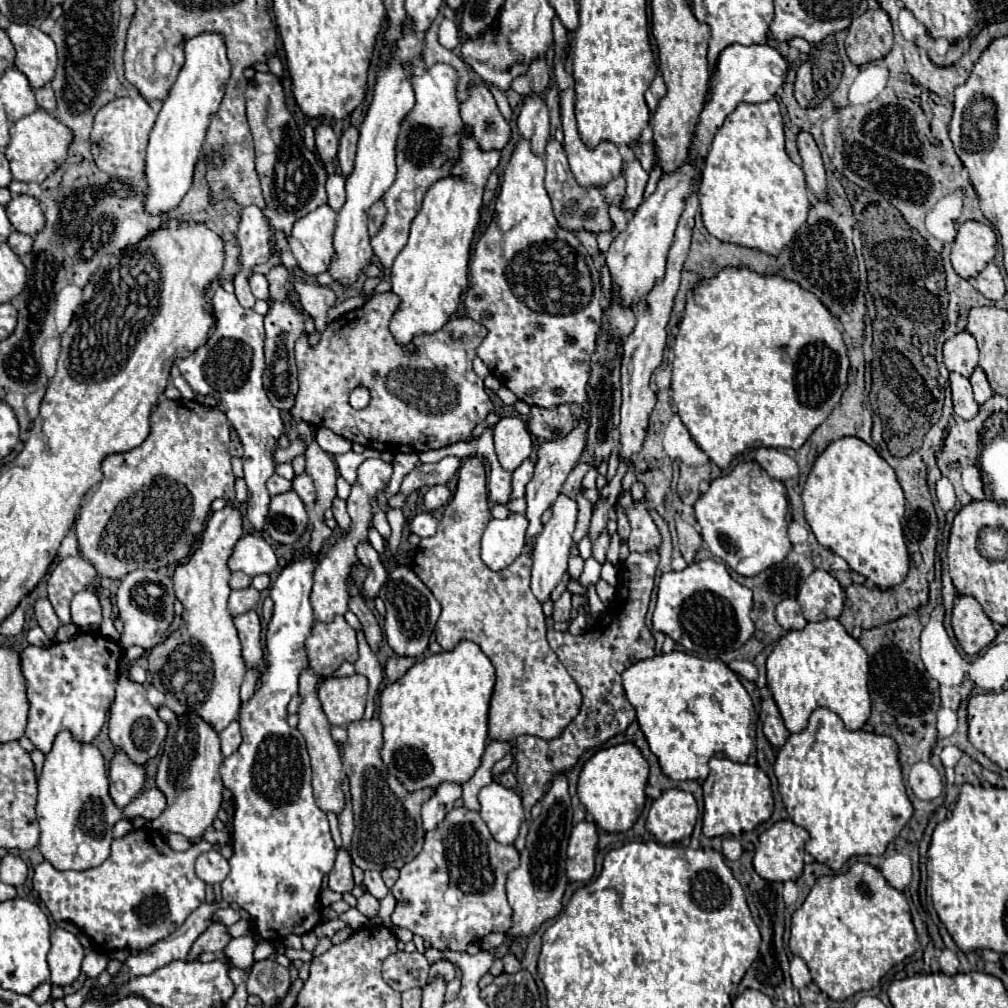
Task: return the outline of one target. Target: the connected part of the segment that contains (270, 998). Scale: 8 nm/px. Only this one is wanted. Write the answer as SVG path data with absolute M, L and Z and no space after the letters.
M273 959L257 961L247 977L247 993L261 997L263 1003L277 1003L289 991L289 969Z

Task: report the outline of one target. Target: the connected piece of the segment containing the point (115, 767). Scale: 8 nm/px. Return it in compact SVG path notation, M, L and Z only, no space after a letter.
M117 749L109 767L109 781L111 781L109 793L119 809L127 807L139 795L143 779L145 779L143 767L131 763L127 755Z

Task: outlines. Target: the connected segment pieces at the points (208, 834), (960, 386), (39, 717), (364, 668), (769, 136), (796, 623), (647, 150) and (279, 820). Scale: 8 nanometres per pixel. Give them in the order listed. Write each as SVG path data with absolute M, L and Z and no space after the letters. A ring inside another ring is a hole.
M226 824L226 828L222 831L209 828L203 835L203 839L211 843L212 845L218 844L221 847L229 845L231 843L232 826Z
M951 373L949 381L951 381L951 393L953 393L953 409L955 409L955 413L959 417L963 417L963 419L973 419L977 415L979 407L977 407L977 401L973 399L973 389L971 389L969 379L965 379L963 375Z
M79 633L67 643L53 643L49 647L29 645L23 649L21 663L31 703L25 735L35 747L49 753L55 735L63 729L69 729L83 743L97 737L115 697L121 655L121 645L99 633Z
M357 631L357 641L359 641L359 657L355 661L355 671L369 679L369 699L367 699L367 707L365 707L365 719L371 719L373 709L375 709L375 695L379 691L383 671L381 671L381 665L377 661L377 655L369 649L361 631Z
M769 99L765 103L739 103L737 109L725 117L725 123L713 135L707 159L703 163L703 181L699 187L701 217L707 231L725 243L743 247L757 247L765 253L777 255L805 223L809 211L809 197L805 191L805 175L785 153L783 119L779 103Z
M783 599L775 609L775 617L777 617L777 623L787 631L803 629L807 625L807 621L801 613L801 607L795 599Z
M639 141L639 143L633 147L633 153L637 155L637 159L641 161L641 165L643 165L645 171L651 171L651 169L653 169L653 165L655 165L655 151L653 151L653 145L651 145L651 143Z
M307 547L299 549L293 553L293 559L289 565L285 565L285 569L279 573L275 585L271 587L271 599L275 601L275 609L273 609L273 617L269 621L269 627L267 627L267 671L263 675L263 687L255 691L255 695L241 707L241 733L243 733L243 743L241 747L231 755L231 757L225 757L223 763L221 763L221 777L223 777L223 783L227 789L233 791L233 799L235 799L235 817L233 817L233 857L229 859L229 875L227 879L221 883L221 889L223 889L223 899L227 903L237 903L241 909L245 909L251 919L253 919L253 927L255 931L269 939L269 941L283 941L283 937L287 937L289 933L295 933L295 935L305 935L309 931L313 931L319 921L321 921L321 907L319 905L319 889L321 889L321 881L323 881L323 875L329 873L333 869L333 863L335 863L335 853L337 853L337 847L335 847L335 841L331 837L331 831L329 831L329 823L327 823L327 817L325 813L315 805L313 801L313 789L311 789L311 765L309 765L309 755L307 755L307 749L305 749L305 739L299 731L293 731L289 725L287 725L287 703L291 701L291 697L297 693L297 677L299 677L299 671L303 667L307 667L307 653L305 653L305 647L303 647L303 641L307 639L307 635L311 633L311 627L313 627L313 611L311 611L311 605L309 605L309 595L311 595L311 587L313 587L313 567L317 567L319 559L317 555L311 555L307 551ZM287 887L293 887L295 893L287 893L285 889Z

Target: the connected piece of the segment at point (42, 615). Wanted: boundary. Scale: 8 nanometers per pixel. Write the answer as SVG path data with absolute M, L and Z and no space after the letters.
M39 597L35 601L35 617L37 617L41 629L47 633L47 637L53 641L53 633L61 623L59 623L59 619L57 619L57 615L55 615L47 597Z

